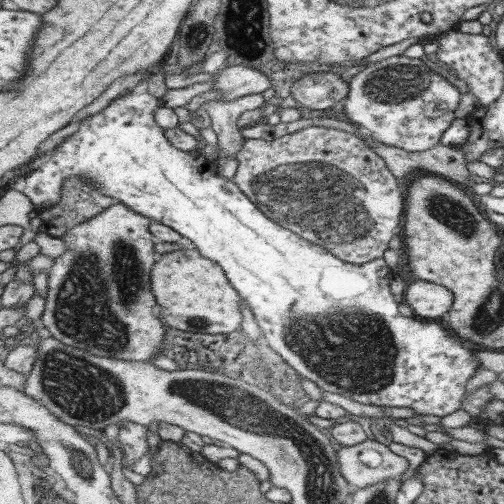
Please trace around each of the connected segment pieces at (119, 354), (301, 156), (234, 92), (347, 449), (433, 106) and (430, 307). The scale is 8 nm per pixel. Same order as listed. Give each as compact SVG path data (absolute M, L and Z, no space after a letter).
M118 202L100 216L67 232L63 237L67 251L57 258L57 263L48 274L47 309L42 318L44 326L54 337L102 358L154 363L154 356L161 355L166 328L154 314L158 300L152 292L152 282L155 264L162 255L156 252L158 237L151 231L153 222L152 218Z
M312 126L272 142L249 140L237 158L240 166L234 180L254 203L259 204L276 223L296 231L344 262L364 264L383 258L390 240L402 231L400 220L404 219L402 209L405 204L402 187L368 143L348 130Z
M245 64L238 66L227 67L223 71L220 71L215 78L215 89L218 89L222 93L220 102L232 102L254 94L261 94L274 87L274 78L270 80L266 74L254 70Z
M380 438L340 447L339 461L344 478L354 489L398 478L410 468L408 460L390 451L387 442Z
M404 55L391 56L386 60L368 64L365 70L352 78L349 85L350 92L341 116L372 136L374 140L408 152L428 152L436 144L440 144L442 134L456 120L455 111L463 93L460 94L458 88L433 72L421 59Z
M416 280L406 287L404 301L412 308L415 317L438 318L446 316L452 306L452 292L444 290L444 286L436 286L432 282Z

